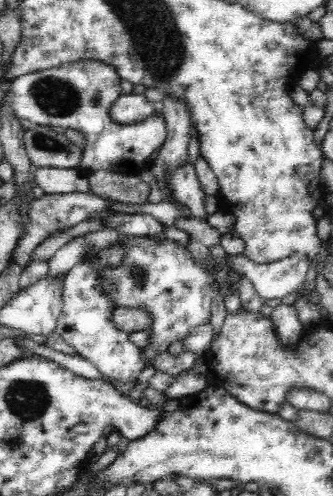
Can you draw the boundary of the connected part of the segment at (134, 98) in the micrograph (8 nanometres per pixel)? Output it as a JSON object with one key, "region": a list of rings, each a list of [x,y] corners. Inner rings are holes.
{"region":[[[119,94],[110,109],[111,119],[117,124],[140,123],[152,113],[152,102],[148,102],[144,94]]]}

